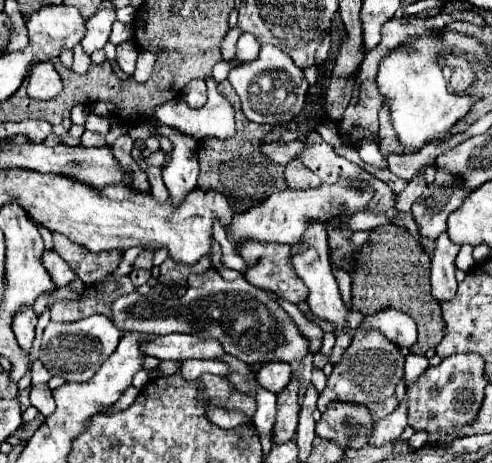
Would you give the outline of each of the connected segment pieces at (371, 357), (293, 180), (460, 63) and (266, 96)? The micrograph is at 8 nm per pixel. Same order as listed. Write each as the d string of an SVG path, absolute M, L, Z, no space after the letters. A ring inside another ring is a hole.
M357 330L349 348L343 354L343 360L333 368L325 390L319 396L317 408L323 412L329 402L351 402L369 406L371 402L381 402L395 394L395 386L403 380L405 356L399 352L397 344L389 342L377 330Z
M293 158L285 164L285 178L287 178L289 190L319 188L323 184L323 180L315 172L309 172L309 168L305 168L297 158Z
M445 56L445 64L451 68L453 74L453 92L463 94L475 80L475 72L465 56Z
M263 44L259 56L247 64L241 64L231 70L229 82L241 98L243 114L257 124L283 124L297 116L303 108L305 94L307 94L307 80L303 70L295 66L291 56L271 44Z

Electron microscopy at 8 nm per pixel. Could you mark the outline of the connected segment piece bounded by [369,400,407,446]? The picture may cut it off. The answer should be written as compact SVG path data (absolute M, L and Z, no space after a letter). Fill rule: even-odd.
M403 400L395 412L373 422L373 432L369 434L369 446L383 446L395 440L407 426L407 400Z

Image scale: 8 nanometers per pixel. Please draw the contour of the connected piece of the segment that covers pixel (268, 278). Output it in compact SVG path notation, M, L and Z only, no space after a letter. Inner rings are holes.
M247 240L245 244L241 244L241 248L237 248L237 254L247 262L247 270L245 270L245 278L249 284L273 292L283 300L289 300L291 304L299 304L299 302L307 302L309 290L305 288L303 280L293 272L293 266L289 264L289 246L287 244L265 244L259 240Z

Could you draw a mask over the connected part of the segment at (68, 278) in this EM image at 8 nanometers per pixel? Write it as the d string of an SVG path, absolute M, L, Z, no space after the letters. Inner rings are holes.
M45 252L43 254L43 264L49 270L55 286L69 286L75 280L75 272L57 256L57 252Z

